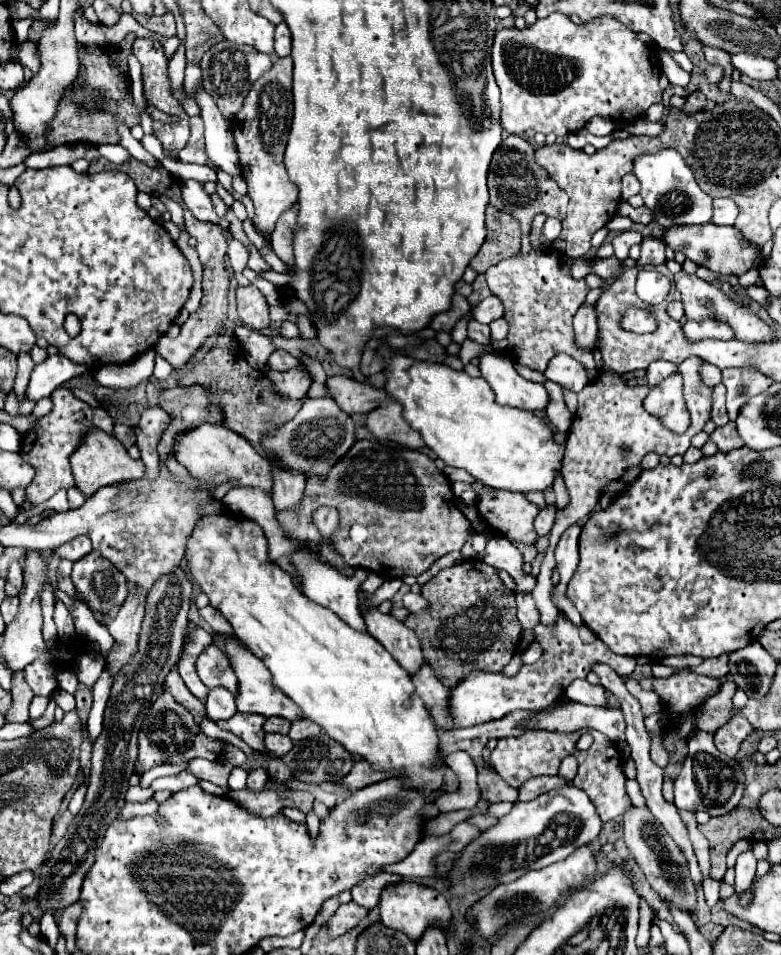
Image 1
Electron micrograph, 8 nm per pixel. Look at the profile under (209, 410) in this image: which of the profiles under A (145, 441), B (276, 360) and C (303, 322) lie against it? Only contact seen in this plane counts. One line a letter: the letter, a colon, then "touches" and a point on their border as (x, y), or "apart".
A: touches (163, 431)
B: apart
C: apart

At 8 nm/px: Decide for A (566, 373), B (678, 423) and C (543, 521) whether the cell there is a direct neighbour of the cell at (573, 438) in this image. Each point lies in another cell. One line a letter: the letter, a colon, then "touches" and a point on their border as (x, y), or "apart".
A: touches (585, 385)
B: touches (658, 417)
C: touches (554, 522)

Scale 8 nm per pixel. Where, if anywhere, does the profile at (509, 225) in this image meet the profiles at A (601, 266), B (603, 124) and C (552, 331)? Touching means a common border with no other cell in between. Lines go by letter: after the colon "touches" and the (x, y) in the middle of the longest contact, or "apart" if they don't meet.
A: apart
B: apart
C: touches (500, 261)

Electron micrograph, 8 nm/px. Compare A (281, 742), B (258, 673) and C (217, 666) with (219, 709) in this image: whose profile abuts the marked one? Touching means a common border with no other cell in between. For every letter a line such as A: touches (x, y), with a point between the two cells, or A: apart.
A: apart
B: touches (235, 705)
C: touches (225, 688)

